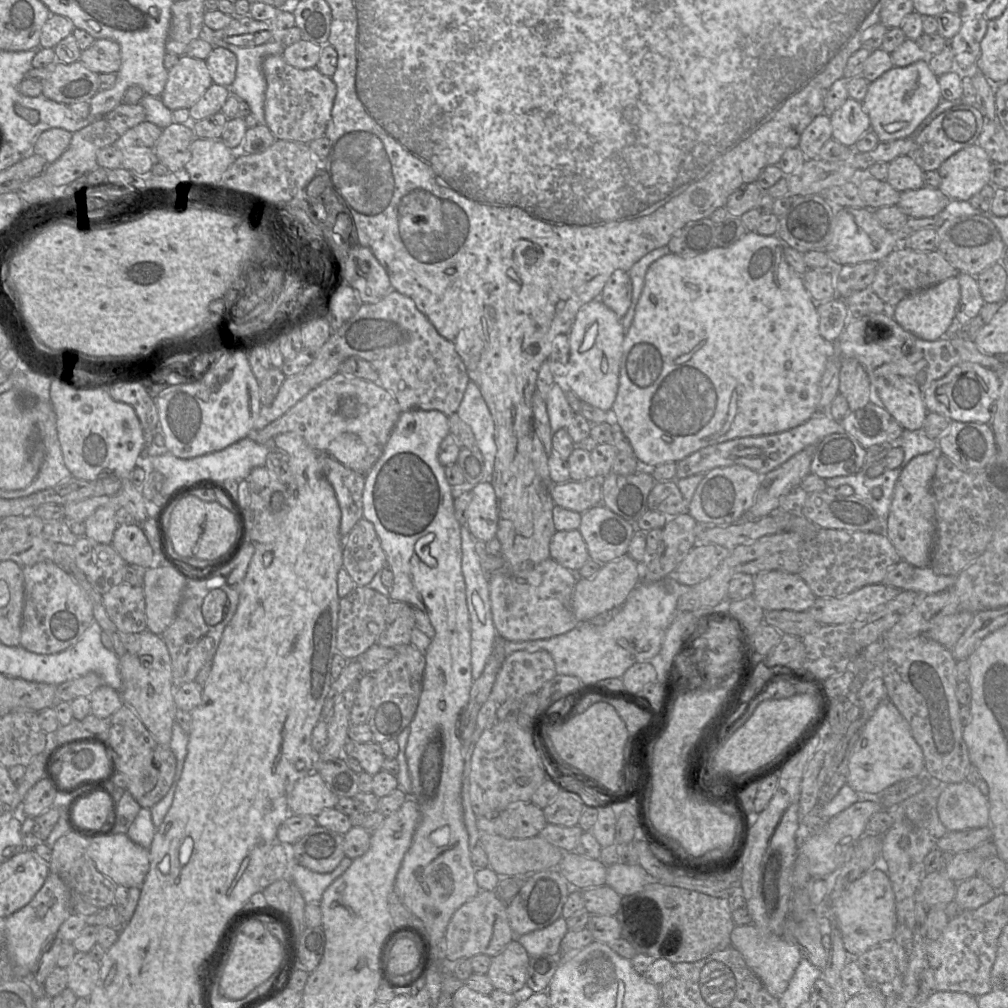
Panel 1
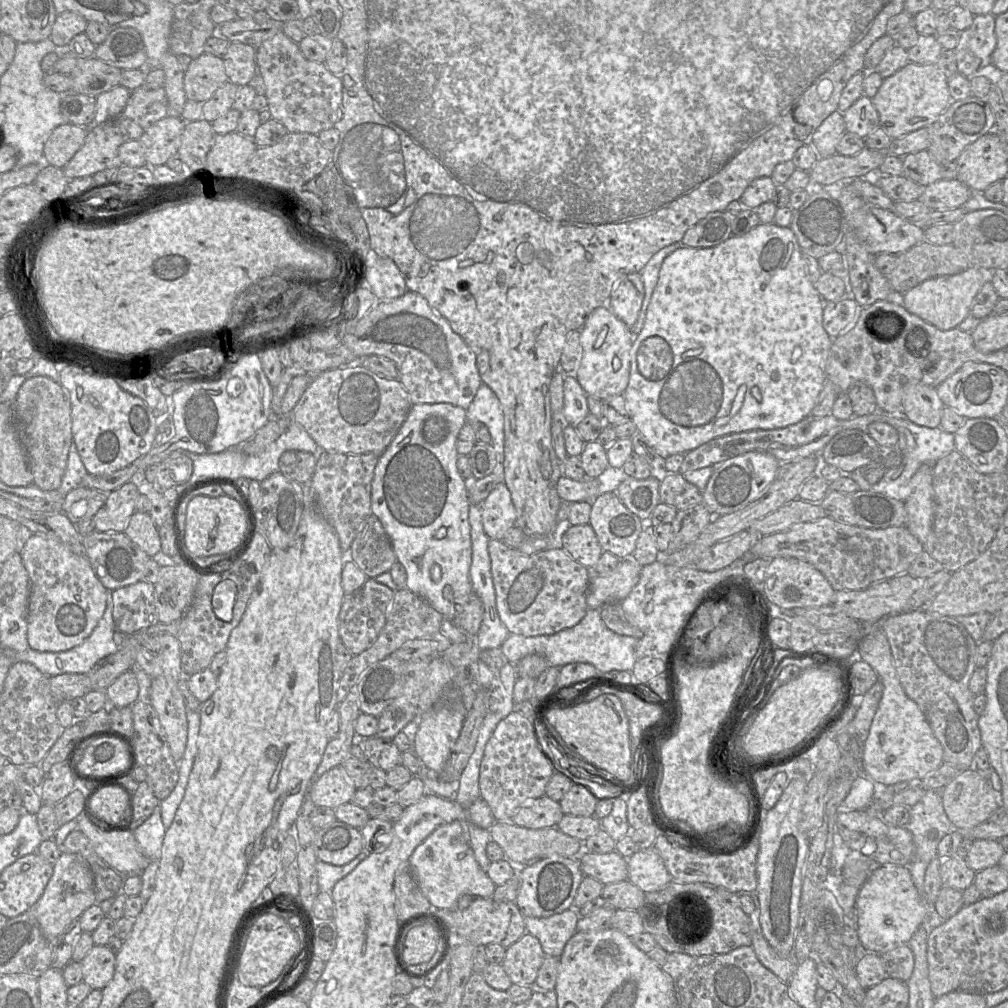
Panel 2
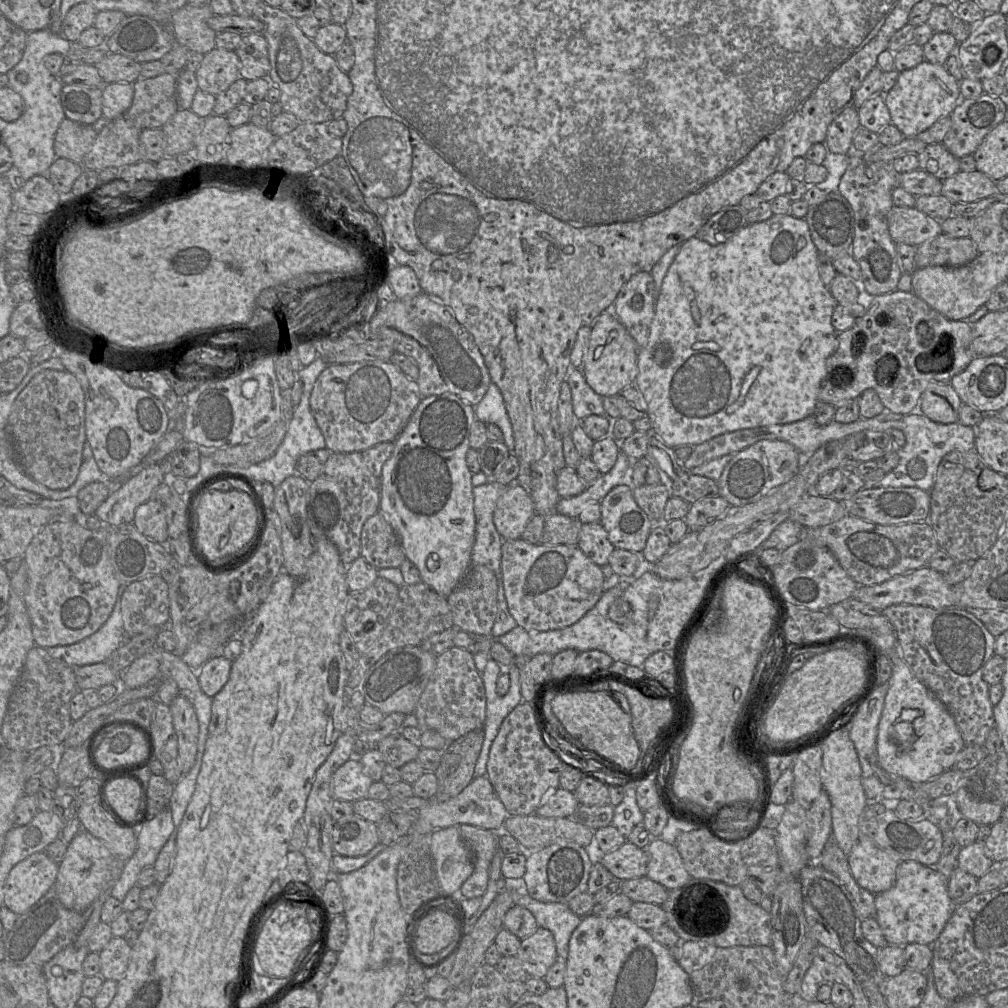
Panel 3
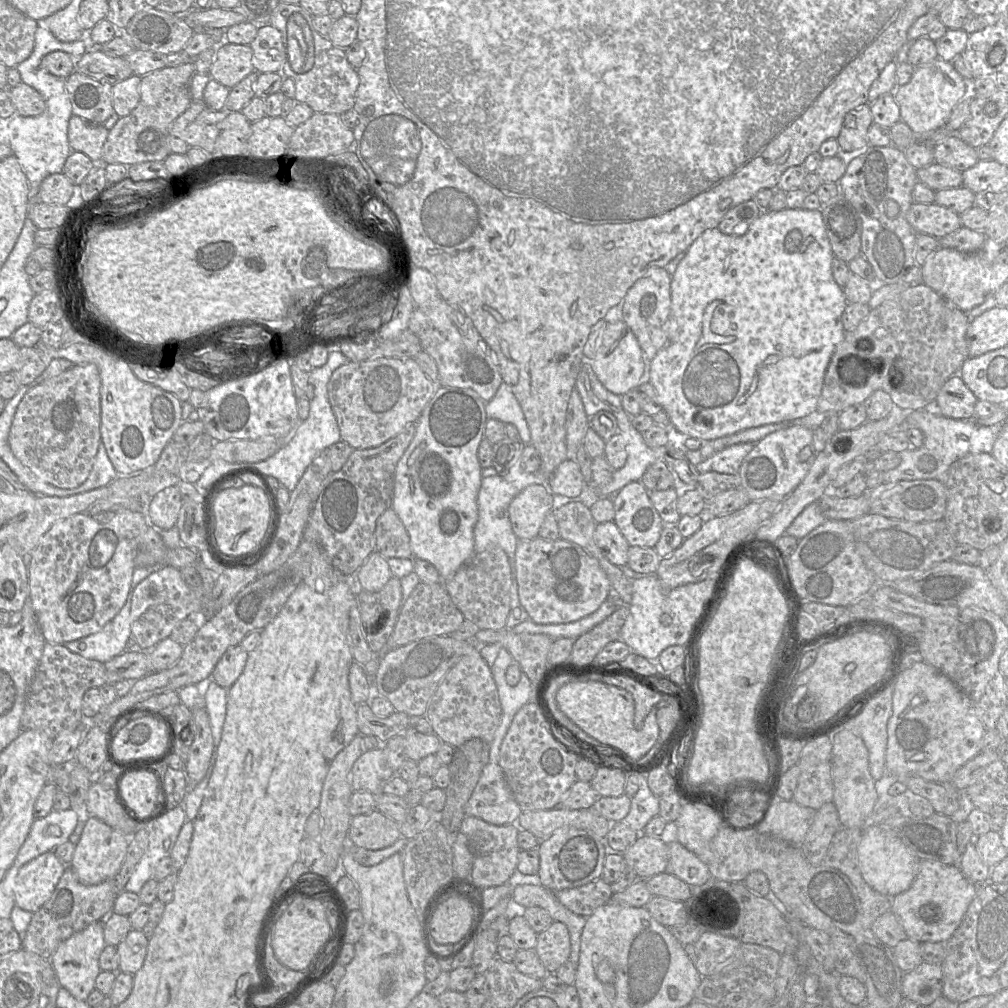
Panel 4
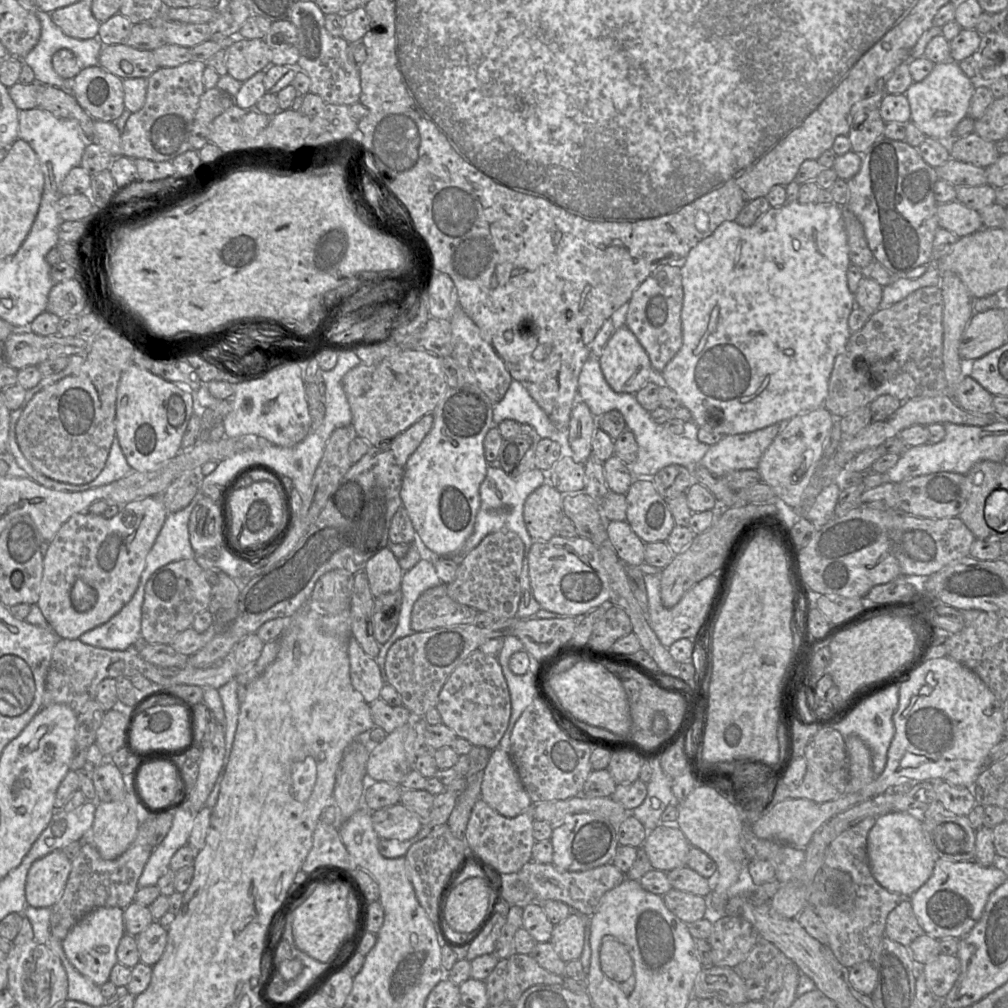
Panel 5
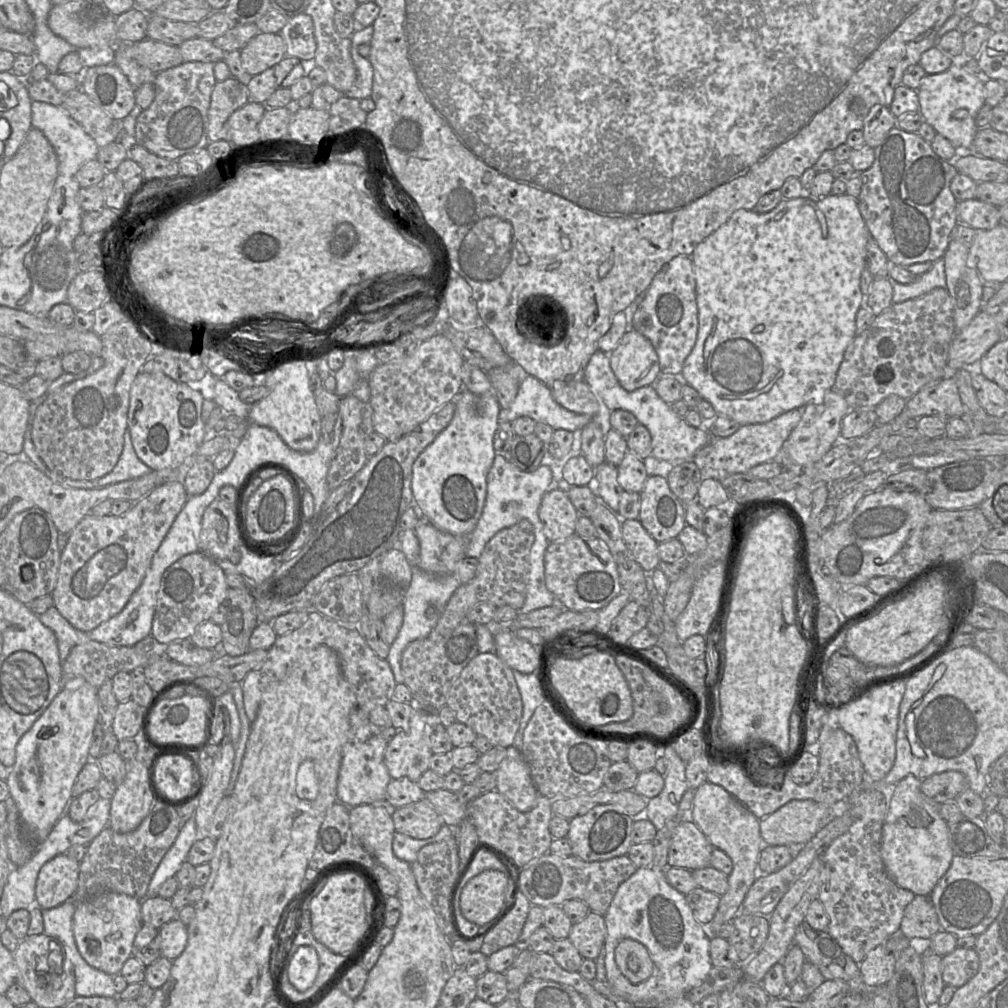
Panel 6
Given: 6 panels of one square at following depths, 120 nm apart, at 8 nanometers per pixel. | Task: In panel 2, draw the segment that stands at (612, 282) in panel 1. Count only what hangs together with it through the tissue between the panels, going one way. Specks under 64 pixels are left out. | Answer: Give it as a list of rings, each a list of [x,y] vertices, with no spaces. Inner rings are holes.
[[[628,274],[614,285],[607,306],[628,328],[632,328],[638,320],[644,295],[641,275]]]

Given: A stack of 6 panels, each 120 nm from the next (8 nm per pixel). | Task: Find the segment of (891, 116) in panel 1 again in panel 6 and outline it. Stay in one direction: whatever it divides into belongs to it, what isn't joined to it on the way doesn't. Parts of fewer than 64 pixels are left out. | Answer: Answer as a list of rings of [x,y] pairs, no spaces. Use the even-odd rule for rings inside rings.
[[[956,61],[946,71],[927,74],[921,79],[917,89],[919,113],[924,122],[931,125],[937,134],[945,137],[956,148],[956,155],[971,149],[978,128],[975,118],[985,105],[985,79],[974,75],[964,68],[962,62]]]

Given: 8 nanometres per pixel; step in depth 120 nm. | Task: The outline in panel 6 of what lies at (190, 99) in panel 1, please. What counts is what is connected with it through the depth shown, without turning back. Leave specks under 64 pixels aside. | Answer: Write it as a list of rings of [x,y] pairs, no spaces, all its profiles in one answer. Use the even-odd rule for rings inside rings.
[[[259,33],[241,50],[241,63],[245,71],[255,76],[274,68],[286,54],[286,44],[280,33]]]

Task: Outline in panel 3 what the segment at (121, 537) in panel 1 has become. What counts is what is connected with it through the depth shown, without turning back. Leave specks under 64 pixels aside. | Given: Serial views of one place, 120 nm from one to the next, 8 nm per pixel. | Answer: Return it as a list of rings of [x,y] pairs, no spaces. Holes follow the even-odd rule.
[[[150,498],[135,511],[133,522],[137,530],[147,538],[164,544],[168,539],[166,511],[163,503]]]

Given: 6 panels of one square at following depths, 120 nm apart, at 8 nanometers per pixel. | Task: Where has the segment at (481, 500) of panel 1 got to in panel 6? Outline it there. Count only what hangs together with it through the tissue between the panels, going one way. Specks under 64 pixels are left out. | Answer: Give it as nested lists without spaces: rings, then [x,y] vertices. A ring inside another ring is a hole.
[[[552,486],[547,490],[538,515],[549,542],[565,539],[575,533],[579,514],[566,493],[566,486]]]

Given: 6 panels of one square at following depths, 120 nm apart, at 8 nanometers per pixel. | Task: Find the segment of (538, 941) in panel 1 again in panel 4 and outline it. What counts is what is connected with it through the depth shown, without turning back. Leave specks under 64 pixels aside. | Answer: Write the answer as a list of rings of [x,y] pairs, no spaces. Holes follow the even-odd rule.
[[[541,885],[516,886],[512,892],[511,899],[517,905],[525,908],[543,908],[549,913],[553,922],[561,922],[566,925],[571,943],[569,961],[576,968],[579,961],[581,934],[586,924],[587,917],[577,915],[567,909],[560,903],[553,892]]]

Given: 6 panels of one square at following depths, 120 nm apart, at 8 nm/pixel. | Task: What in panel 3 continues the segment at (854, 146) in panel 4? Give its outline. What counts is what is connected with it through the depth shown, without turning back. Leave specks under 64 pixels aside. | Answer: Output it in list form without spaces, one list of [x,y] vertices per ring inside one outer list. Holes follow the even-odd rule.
[[[847,106],[829,125],[824,141],[829,152],[852,153],[853,136],[859,128],[858,108]]]

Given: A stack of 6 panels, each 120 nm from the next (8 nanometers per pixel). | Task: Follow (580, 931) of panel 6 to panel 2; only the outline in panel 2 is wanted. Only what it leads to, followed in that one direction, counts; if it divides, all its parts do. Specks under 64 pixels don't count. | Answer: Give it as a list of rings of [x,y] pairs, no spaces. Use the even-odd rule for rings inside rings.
[[[525,933],[518,941],[506,948],[501,965],[512,984],[534,986],[545,957],[539,940]]]

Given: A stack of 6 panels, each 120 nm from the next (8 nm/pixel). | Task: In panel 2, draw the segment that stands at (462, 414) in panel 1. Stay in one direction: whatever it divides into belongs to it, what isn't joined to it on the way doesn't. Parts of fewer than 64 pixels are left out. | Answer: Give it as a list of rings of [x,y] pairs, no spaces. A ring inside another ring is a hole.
[[[482,382],[472,403],[466,409],[467,420],[485,424],[492,438],[499,464],[504,459],[504,415],[500,401],[492,389]]]

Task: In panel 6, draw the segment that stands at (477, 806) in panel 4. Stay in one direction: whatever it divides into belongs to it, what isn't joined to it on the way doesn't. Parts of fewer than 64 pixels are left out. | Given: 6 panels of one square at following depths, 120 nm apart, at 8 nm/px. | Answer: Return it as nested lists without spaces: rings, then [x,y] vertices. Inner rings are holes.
[[[509,746],[506,756],[494,772],[496,791],[518,811],[528,812],[536,803],[538,791],[520,749]]]

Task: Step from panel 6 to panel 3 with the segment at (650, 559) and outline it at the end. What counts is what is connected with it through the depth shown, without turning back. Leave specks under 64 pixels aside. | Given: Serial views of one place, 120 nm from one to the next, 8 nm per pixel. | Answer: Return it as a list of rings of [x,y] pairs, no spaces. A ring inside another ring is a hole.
[[[583,523],[578,535],[577,547],[595,564],[607,566],[615,547],[600,523]]]

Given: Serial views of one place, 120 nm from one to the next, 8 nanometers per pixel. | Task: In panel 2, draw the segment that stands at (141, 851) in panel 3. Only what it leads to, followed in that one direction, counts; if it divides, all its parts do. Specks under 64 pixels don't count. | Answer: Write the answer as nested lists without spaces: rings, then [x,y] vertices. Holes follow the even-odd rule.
[[[157,808],[148,819],[133,830],[135,839],[149,860],[158,859],[165,833],[166,828],[161,819],[160,809]]]

